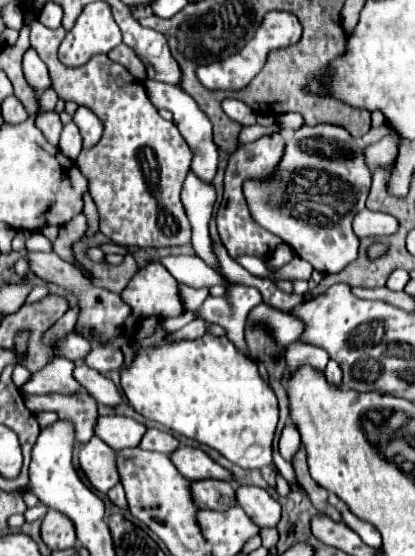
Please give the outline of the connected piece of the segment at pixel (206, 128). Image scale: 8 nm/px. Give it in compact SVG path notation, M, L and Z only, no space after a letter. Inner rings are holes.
M154 80L145 82L147 95L153 105L158 109L166 109L174 113L174 123L180 129L182 137L186 139L190 151L192 151L192 173L204 181L204 183L212 183L214 175L216 175L216 167L218 167L218 147L212 141L212 125L208 121L208 117L198 109L198 105L192 101L190 95L182 93L182 89L178 89L176 85L166 84Z

